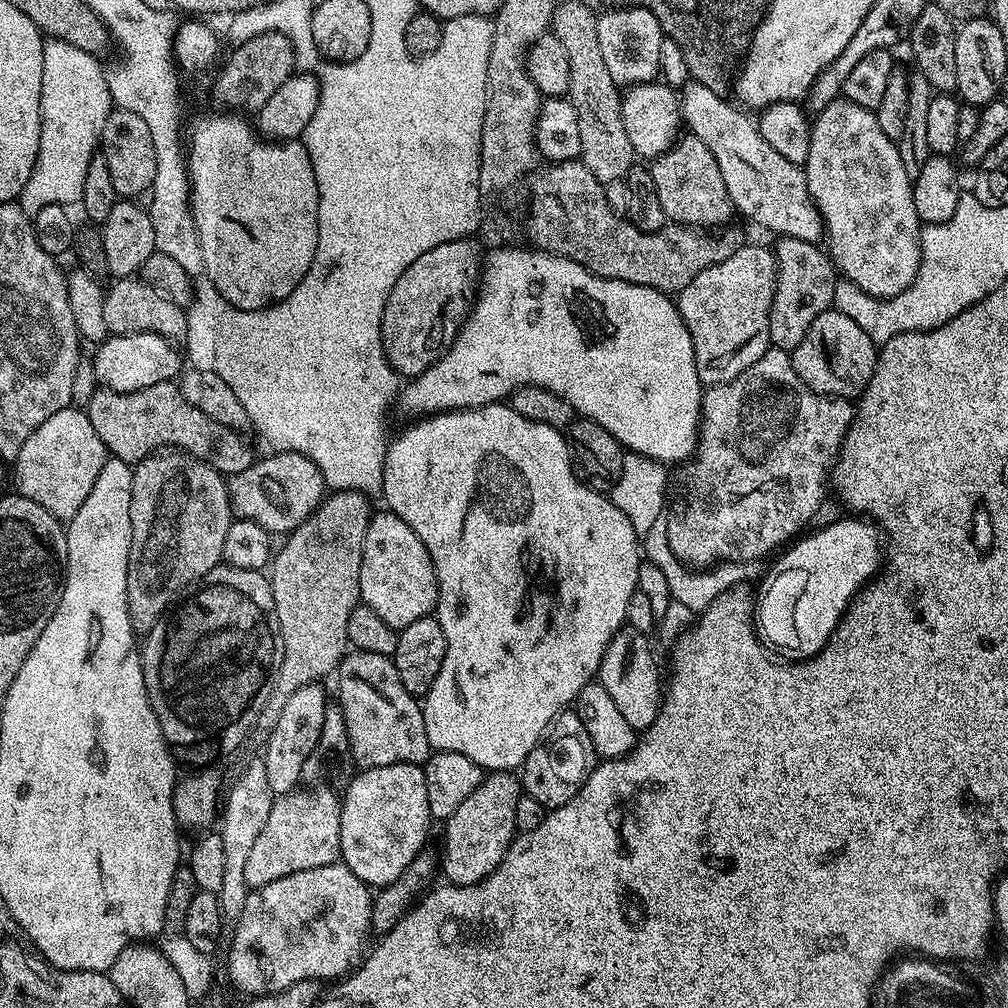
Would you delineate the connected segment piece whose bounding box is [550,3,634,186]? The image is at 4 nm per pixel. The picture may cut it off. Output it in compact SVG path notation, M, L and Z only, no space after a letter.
M561 3L552 16L550 32L562 42L570 57L570 86L566 98L574 106L574 114L578 114L579 159L600 184L611 186L615 180L623 181L634 167L634 153L622 122L621 89L614 78L610 78L610 70L606 70L606 61L598 47L596 18L595 11L580 4Z

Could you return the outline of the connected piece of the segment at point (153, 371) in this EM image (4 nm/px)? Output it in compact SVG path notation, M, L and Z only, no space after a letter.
M135 332L129 336L109 335L97 348L100 349L97 350L96 356L91 357L96 383L115 392L146 390L146 386L175 381L182 372L181 349L173 341L158 334Z

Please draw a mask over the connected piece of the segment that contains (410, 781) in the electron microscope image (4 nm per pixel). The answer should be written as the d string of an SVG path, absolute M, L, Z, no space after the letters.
M395 764L357 771L348 789L342 792L340 805L340 860L362 883L379 890L393 884L414 862L419 852L425 851L428 824L433 823L430 806L426 802L426 778L419 764Z

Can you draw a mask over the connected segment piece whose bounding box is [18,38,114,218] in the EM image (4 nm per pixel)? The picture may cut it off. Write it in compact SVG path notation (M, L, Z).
M45 39L42 50L42 98L40 99L40 117L42 118L42 130L38 142L38 158L34 162L34 170L22 186L18 203L20 209L29 218L38 214L51 204L65 206L75 205L82 198L82 186L86 183L86 166L90 166L93 156L97 155L100 135L106 126L106 118L114 105L110 86L108 85L108 73L105 65L100 65L93 53L86 50L78 50L78 46L70 46L70 42Z

